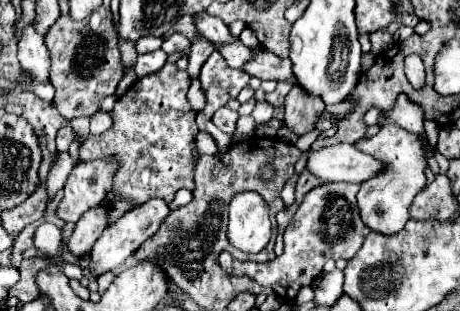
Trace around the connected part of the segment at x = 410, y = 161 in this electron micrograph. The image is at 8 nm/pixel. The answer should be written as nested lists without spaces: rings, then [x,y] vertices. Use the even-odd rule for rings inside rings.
[[[385,124],[373,138],[369,138],[369,140],[363,138],[355,146],[385,162],[385,170],[381,174],[377,174],[375,178],[363,182],[361,190],[357,194],[357,206],[361,212],[363,224],[369,226],[369,230],[385,234],[385,236],[401,232],[405,222],[409,220],[409,206],[411,206],[415,194],[427,182],[425,180],[427,140],[419,140],[419,136],[399,128],[395,124]]]

